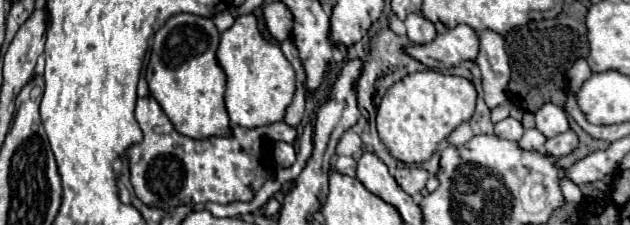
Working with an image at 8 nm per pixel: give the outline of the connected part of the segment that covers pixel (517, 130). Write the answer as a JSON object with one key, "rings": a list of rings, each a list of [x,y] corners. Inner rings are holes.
{"rings":[[[508,117],[508,119],[500,121],[500,123],[496,123],[494,127],[496,127],[496,135],[498,135],[500,139],[518,141],[518,139],[524,135],[524,127],[522,127],[522,123],[516,121],[516,119],[512,119],[512,117]]]}

